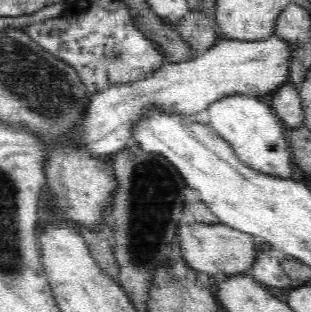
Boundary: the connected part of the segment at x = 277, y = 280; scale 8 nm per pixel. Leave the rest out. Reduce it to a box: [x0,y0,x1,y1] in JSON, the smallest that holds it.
[247,245,290,288]

